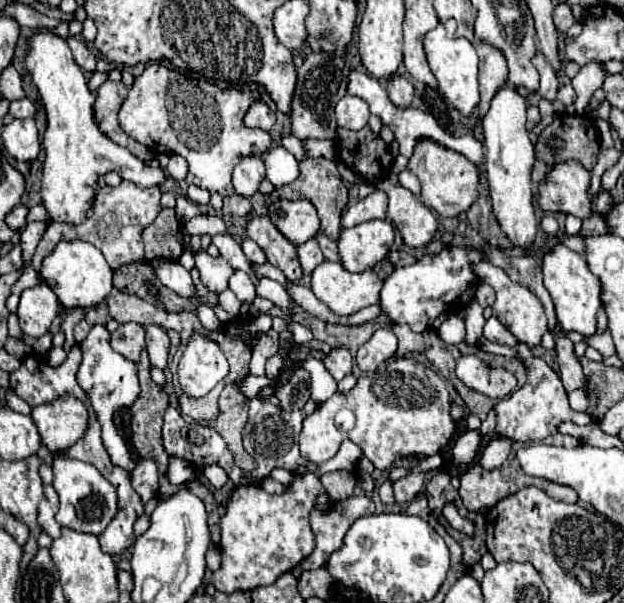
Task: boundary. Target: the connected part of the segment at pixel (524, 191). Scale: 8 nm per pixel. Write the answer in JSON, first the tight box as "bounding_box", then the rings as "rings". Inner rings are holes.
{"bounding_box":[483,82,537,246],"rings":[[[505,82],[497,90],[487,114],[483,116],[483,136],[485,168],[489,180],[489,196],[493,200],[493,212],[501,224],[501,230],[515,246],[529,246],[537,232],[531,192],[531,168],[535,156],[533,142],[527,132],[527,102],[517,92],[517,86]]]}

